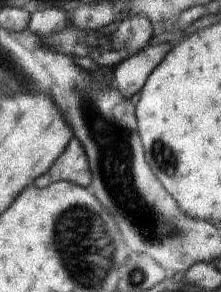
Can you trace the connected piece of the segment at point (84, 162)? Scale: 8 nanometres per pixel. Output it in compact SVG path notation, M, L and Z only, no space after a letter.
M75 137L71 139L61 156L53 162L49 172L45 176L39 176L33 184L43 188L57 180L67 180L67 182L88 188L91 184L87 155L82 144Z

